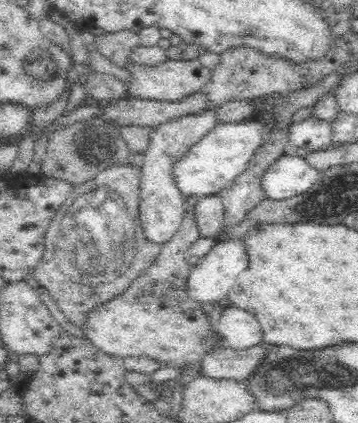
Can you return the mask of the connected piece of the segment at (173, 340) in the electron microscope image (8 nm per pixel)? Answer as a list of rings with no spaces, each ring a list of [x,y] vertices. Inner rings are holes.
[[[195,194],[186,195],[183,198],[185,213],[183,223],[175,232],[175,235],[162,244],[160,254],[151,264],[147,271],[142,274],[129,286],[127,291],[119,295],[119,299],[113,299],[111,303],[99,306],[89,315],[89,323],[83,329],[84,337],[93,341],[101,350],[112,356],[121,358],[146,357],[161,365],[161,367],[191,369],[196,376],[203,376],[202,359],[213,350],[225,346],[225,341],[217,337],[217,326],[214,325],[209,315],[203,310],[203,304],[194,299],[187,291],[187,279],[191,265],[186,260],[187,250],[200,237],[199,224],[195,221],[195,205],[199,201]]]

